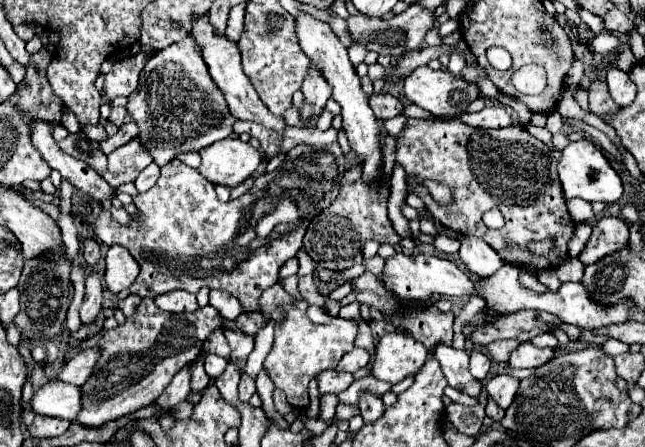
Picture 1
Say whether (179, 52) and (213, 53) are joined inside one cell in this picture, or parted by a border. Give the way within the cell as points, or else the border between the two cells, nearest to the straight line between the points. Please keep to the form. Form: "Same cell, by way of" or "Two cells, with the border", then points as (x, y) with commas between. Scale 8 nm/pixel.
Two cells, with the border (189, 36), (194, 38), (206, 62), (211, 78), (222, 90), (230, 113), (237, 120)

